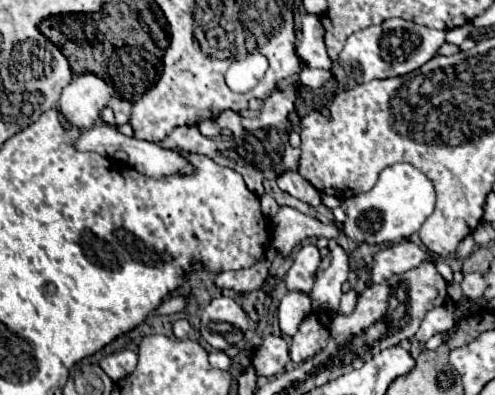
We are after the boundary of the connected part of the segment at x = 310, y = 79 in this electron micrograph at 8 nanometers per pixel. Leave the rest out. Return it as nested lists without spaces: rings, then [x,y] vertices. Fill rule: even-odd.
[[[304,68],[299,73],[299,81],[311,89],[319,89],[325,81],[329,81],[333,77],[333,71],[323,71],[323,69]]]

